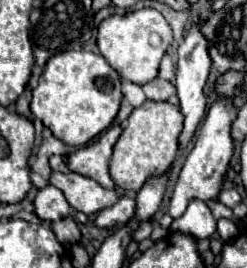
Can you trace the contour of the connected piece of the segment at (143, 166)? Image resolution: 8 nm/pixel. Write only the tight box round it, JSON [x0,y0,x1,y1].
[110,100,182,192]

